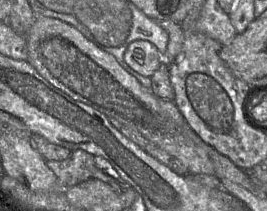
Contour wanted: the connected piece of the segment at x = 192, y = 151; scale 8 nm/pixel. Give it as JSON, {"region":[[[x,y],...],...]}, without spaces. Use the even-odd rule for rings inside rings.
{"region":[[[35,16],[26,37],[27,61],[51,85],[108,118],[135,128],[156,146],[177,158],[191,174],[214,175],[207,145],[190,128],[174,101],[164,101],[126,71],[116,58],[87,40],[73,26],[55,18]]]}

